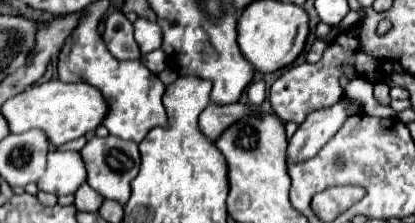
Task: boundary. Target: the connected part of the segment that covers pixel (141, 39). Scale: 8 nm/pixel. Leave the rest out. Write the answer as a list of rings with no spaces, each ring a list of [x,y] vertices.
[[[138,18],[134,22],[134,36],[136,36],[136,42],[138,42],[142,54],[148,54],[148,52],[160,48],[160,44],[162,44],[160,26],[156,22],[148,22],[146,18]]]

